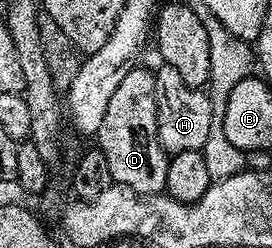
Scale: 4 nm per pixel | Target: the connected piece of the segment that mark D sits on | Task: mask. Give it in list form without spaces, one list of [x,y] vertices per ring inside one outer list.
[[[136,65],[124,76],[105,110],[96,134],[96,147],[104,153],[114,183],[137,195],[157,195],[165,192],[170,160],[158,140],[158,110],[156,81],[151,68]]]

